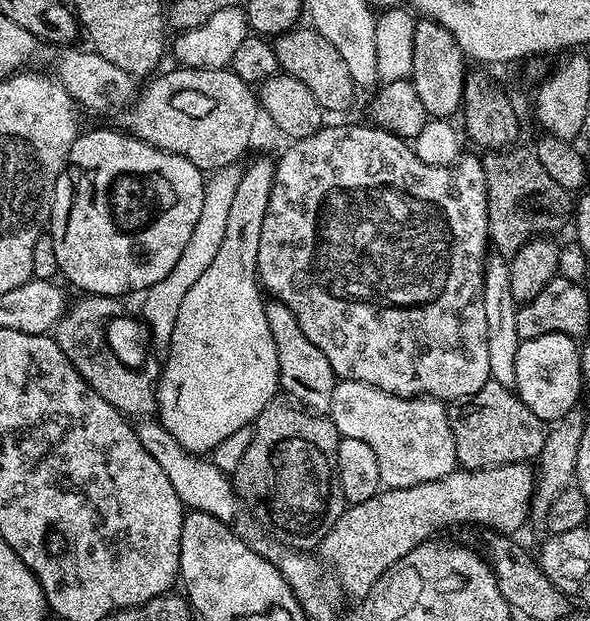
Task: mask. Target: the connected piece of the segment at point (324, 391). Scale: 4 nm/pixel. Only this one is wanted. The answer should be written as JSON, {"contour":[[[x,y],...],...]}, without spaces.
{"contour":[[[266,302],[267,325],[271,325],[271,337],[275,337],[277,356],[279,357],[279,387],[292,402],[314,413],[328,412],[335,386],[335,376],[331,369],[331,361],[323,357],[307,333],[299,329],[299,321],[285,303]]]}

